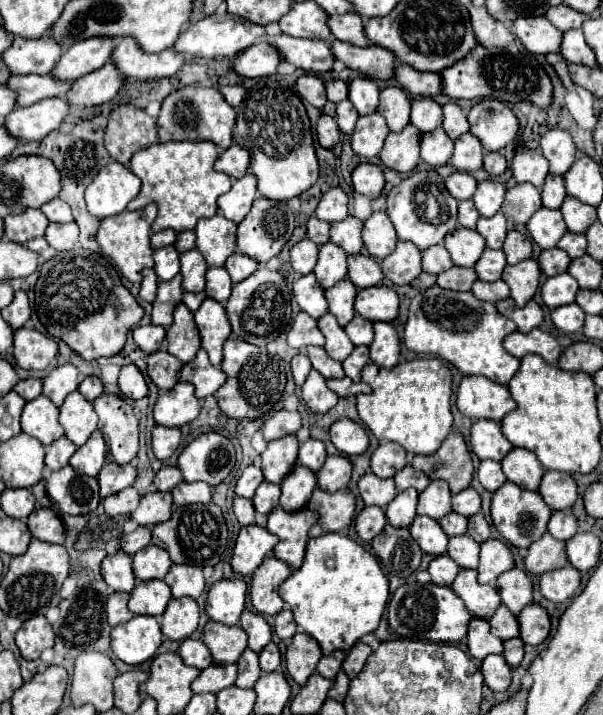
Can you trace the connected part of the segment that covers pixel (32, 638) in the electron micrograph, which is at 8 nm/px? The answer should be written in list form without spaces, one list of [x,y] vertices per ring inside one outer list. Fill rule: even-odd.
[[[33,616],[23,622],[15,634],[17,648],[25,660],[37,660],[45,648],[53,646],[53,630],[45,616]]]

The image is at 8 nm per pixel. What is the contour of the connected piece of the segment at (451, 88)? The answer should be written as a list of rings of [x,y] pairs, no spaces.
[[[473,48],[463,60],[441,72],[443,94],[453,100],[459,98],[495,98],[509,104],[527,100],[539,108],[549,108],[553,102],[553,82],[545,68],[527,50],[505,50],[505,48]]]

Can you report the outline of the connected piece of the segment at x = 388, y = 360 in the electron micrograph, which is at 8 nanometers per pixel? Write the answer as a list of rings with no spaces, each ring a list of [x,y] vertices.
[[[373,322],[375,340],[369,346],[371,362],[381,368],[393,368],[399,362],[399,336],[389,322]]]

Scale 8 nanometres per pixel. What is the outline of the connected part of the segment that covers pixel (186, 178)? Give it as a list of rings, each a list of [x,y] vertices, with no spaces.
[[[167,142],[153,144],[145,150],[139,150],[131,158],[131,170],[143,182],[141,192],[129,202],[129,210],[139,210],[149,202],[157,202],[159,214],[151,226],[153,232],[173,228],[175,232],[193,230],[199,218],[211,218],[217,212],[217,198],[231,188],[227,174],[215,172],[213,162],[217,160],[217,146],[211,142]]]

